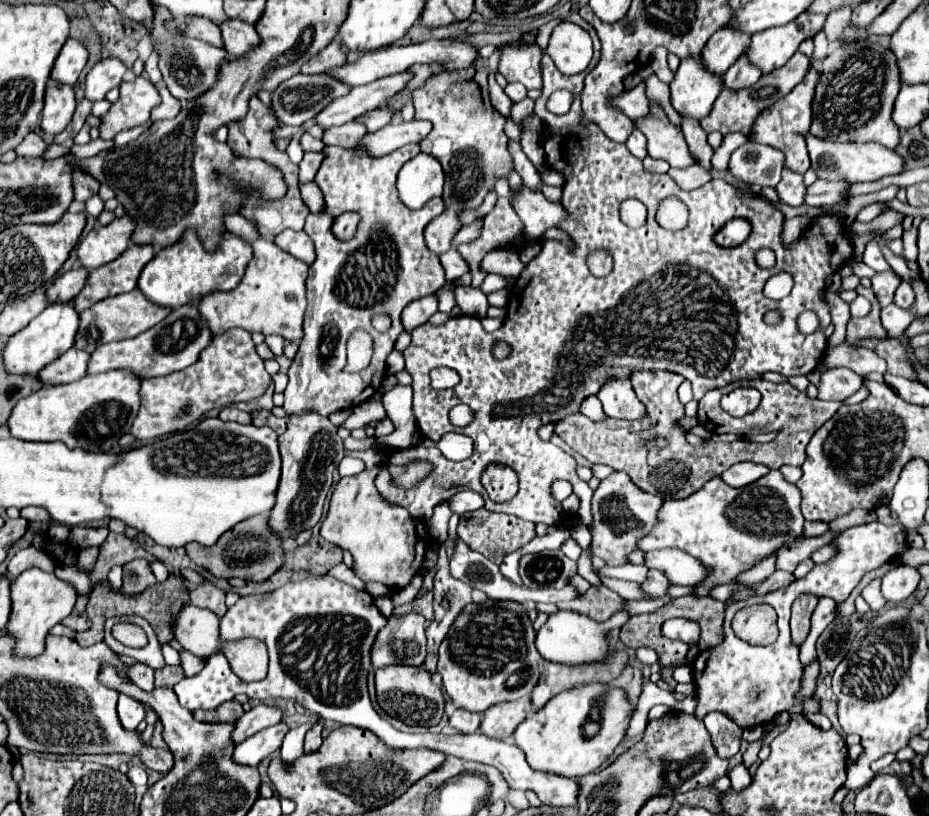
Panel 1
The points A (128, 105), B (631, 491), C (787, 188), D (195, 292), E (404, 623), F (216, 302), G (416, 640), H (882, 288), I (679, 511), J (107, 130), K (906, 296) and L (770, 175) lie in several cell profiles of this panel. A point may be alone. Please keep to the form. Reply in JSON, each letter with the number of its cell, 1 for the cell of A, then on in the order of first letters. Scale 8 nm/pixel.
{"A":1,"B":2,"C":3,"D":4,"E":5,"F":6,"G":5,"H":7,"I":8,"J":1,"K":9,"L":10}

